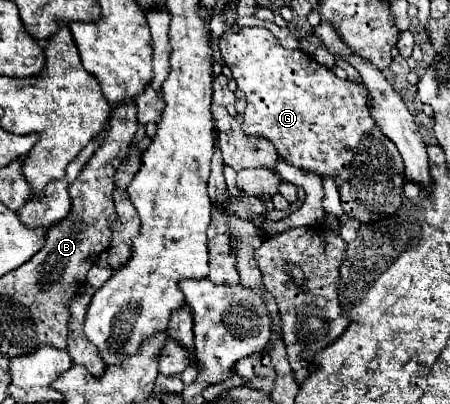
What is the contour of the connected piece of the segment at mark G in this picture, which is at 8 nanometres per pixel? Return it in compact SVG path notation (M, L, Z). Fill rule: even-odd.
M246 26L240 32L226 30L218 38L218 46L224 64L232 70L238 90L246 94L242 122L244 132L252 136L268 136L268 140L276 144L276 150L290 166L316 172L324 178L334 178L340 190L344 212L360 222L380 220L384 214L390 216L400 210L404 166L396 146L380 132L380 128L376 128L376 124L372 124L372 116L368 116L368 92L364 92L362 84L336 78L332 70L320 66L302 50L282 48L276 36L272 36L272 32L266 28Z

